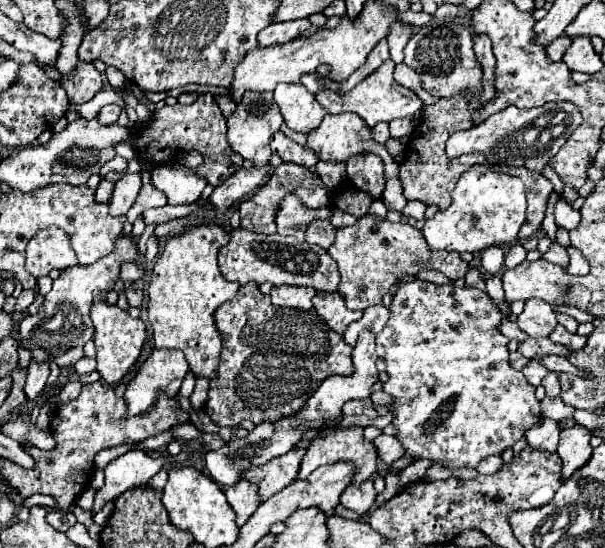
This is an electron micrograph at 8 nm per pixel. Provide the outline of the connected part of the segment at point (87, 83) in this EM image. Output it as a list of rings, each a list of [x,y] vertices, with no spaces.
[[[80,61],[76,65],[76,75],[72,75],[72,79],[64,79],[60,75],[60,83],[66,89],[70,99],[70,107],[66,111],[68,121],[80,119],[80,113],[76,111],[76,107],[90,101],[104,85],[100,71],[92,63],[80,63]]]

